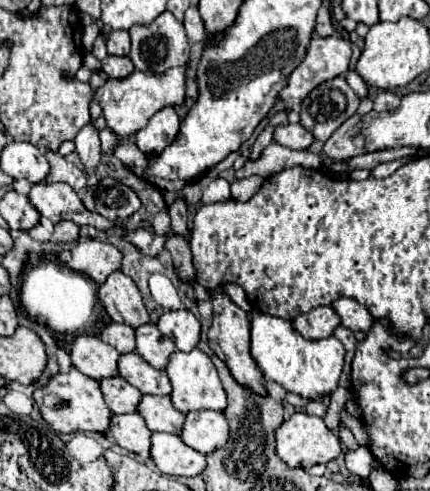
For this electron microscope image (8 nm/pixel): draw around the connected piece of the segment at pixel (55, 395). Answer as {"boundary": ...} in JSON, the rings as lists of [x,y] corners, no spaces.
{"boundary":[[[77,369],[71,373],[55,375],[47,387],[35,389],[33,395],[43,419],[57,431],[57,433],[77,433],[77,431],[99,431],[107,433],[111,427],[111,409],[107,407],[101,387],[95,379],[83,377]]]}

